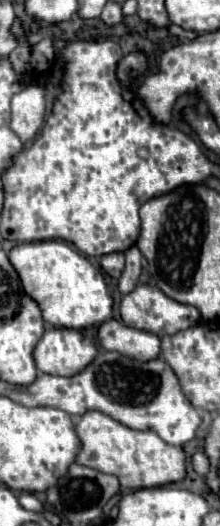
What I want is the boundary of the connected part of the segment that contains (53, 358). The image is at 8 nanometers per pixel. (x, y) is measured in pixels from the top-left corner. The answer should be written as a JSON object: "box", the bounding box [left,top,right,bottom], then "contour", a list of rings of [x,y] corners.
{"box":[36,328,98,376],"contour":[[[48,328],[36,344],[36,368],[44,374],[74,376],[82,372],[98,354],[92,340],[70,328]]]}

